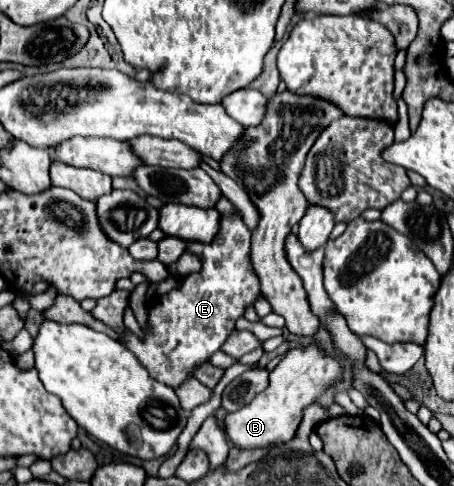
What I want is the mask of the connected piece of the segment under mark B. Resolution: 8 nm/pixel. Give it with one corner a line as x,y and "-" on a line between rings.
318,345
304,349
290,349
284,359
270,371
270,385
266,391
256,395
252,403
244,405
240,411
228,413
224,417
224,429
228,439
238,449
266,449
282,441
290,441
302,419
304,407
314,403
328,385
332,385
342,373
342,363
338,357
326,357

